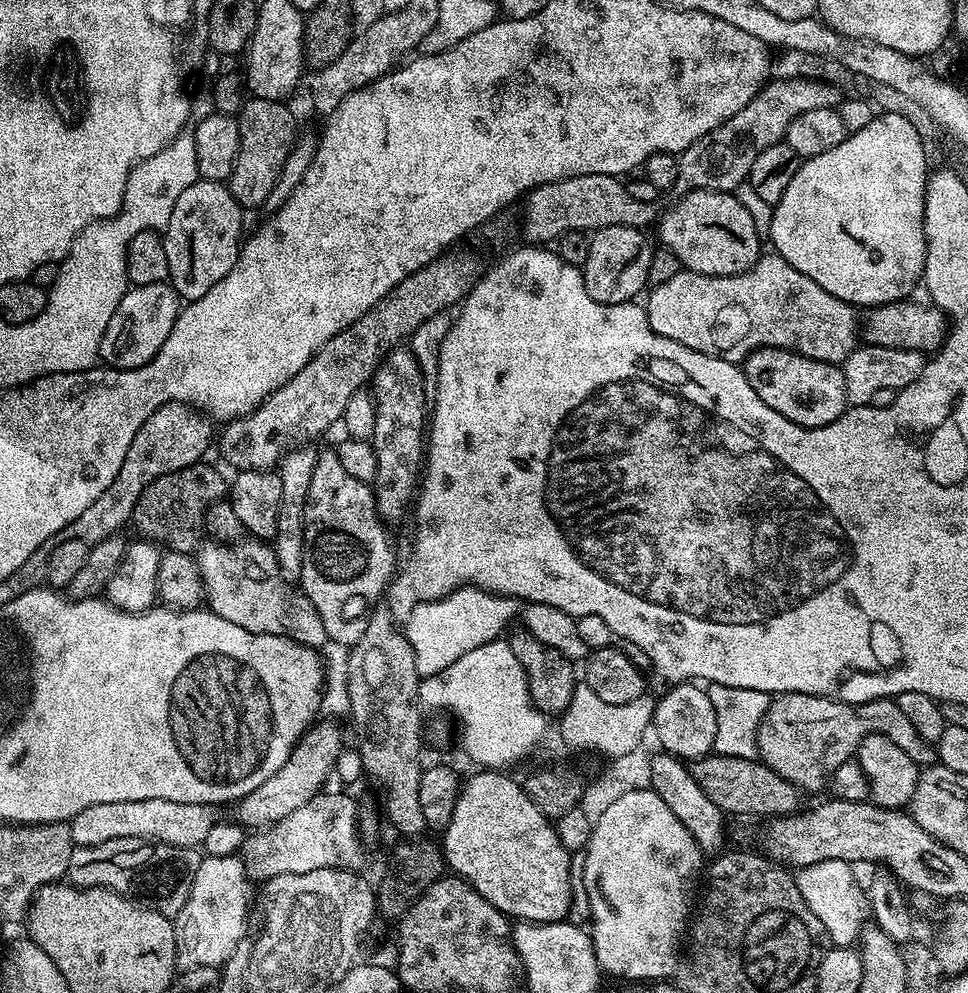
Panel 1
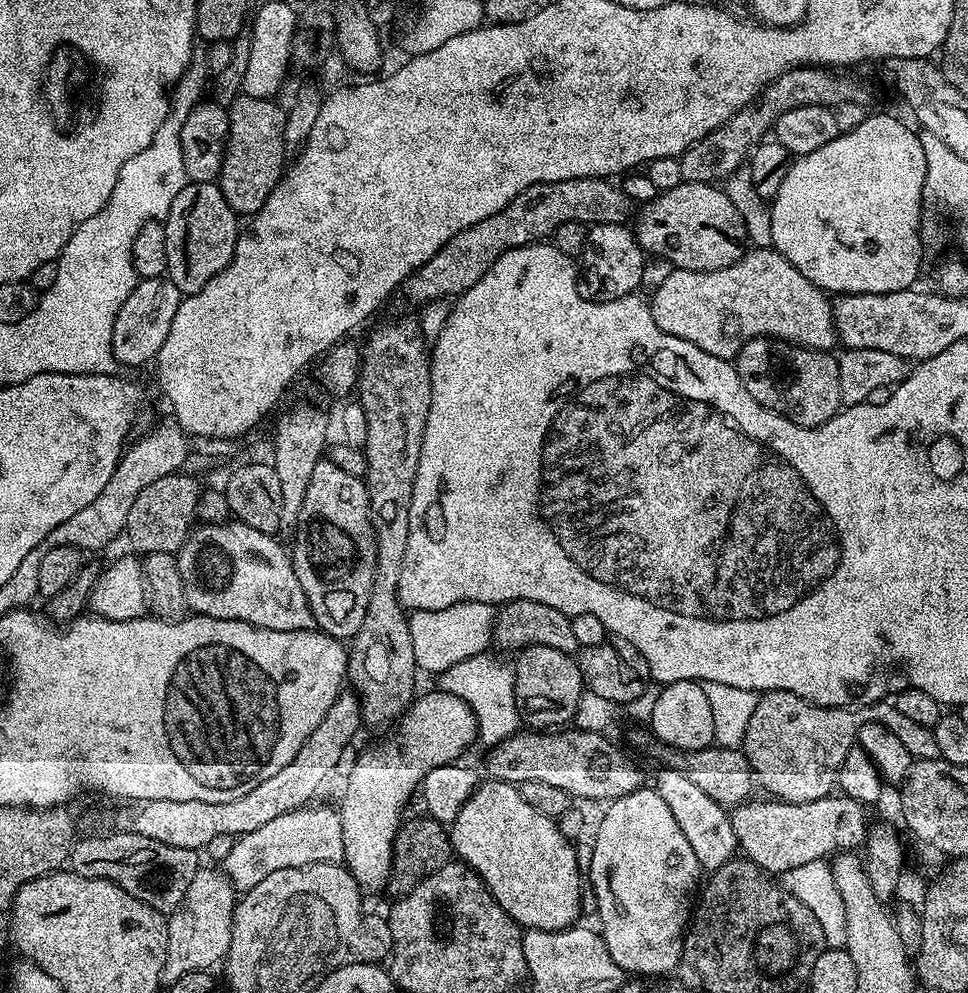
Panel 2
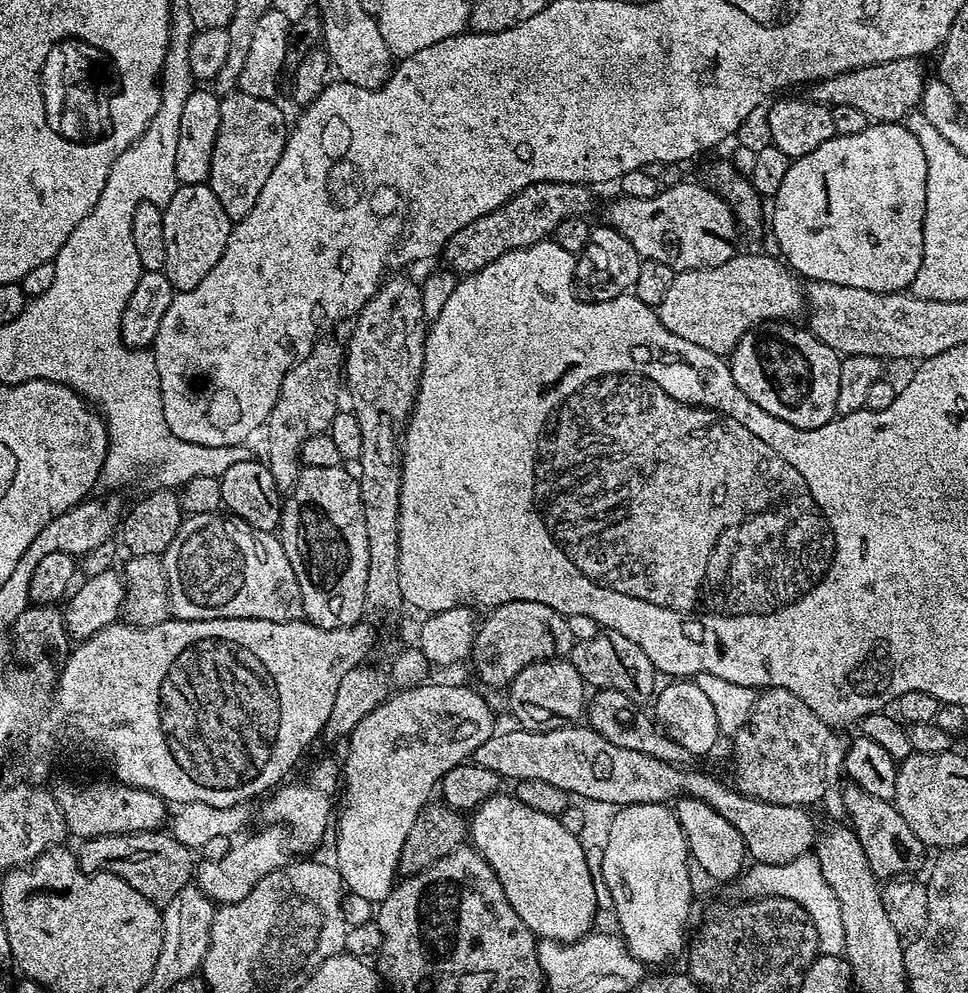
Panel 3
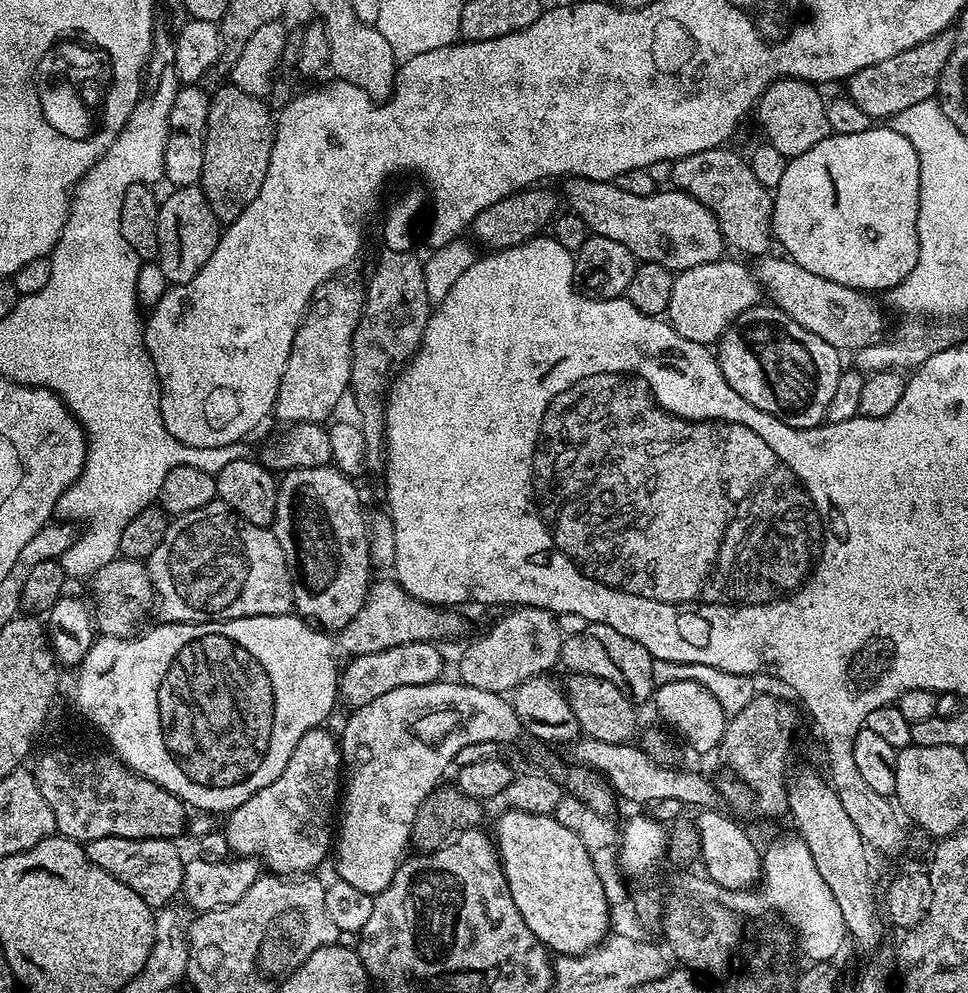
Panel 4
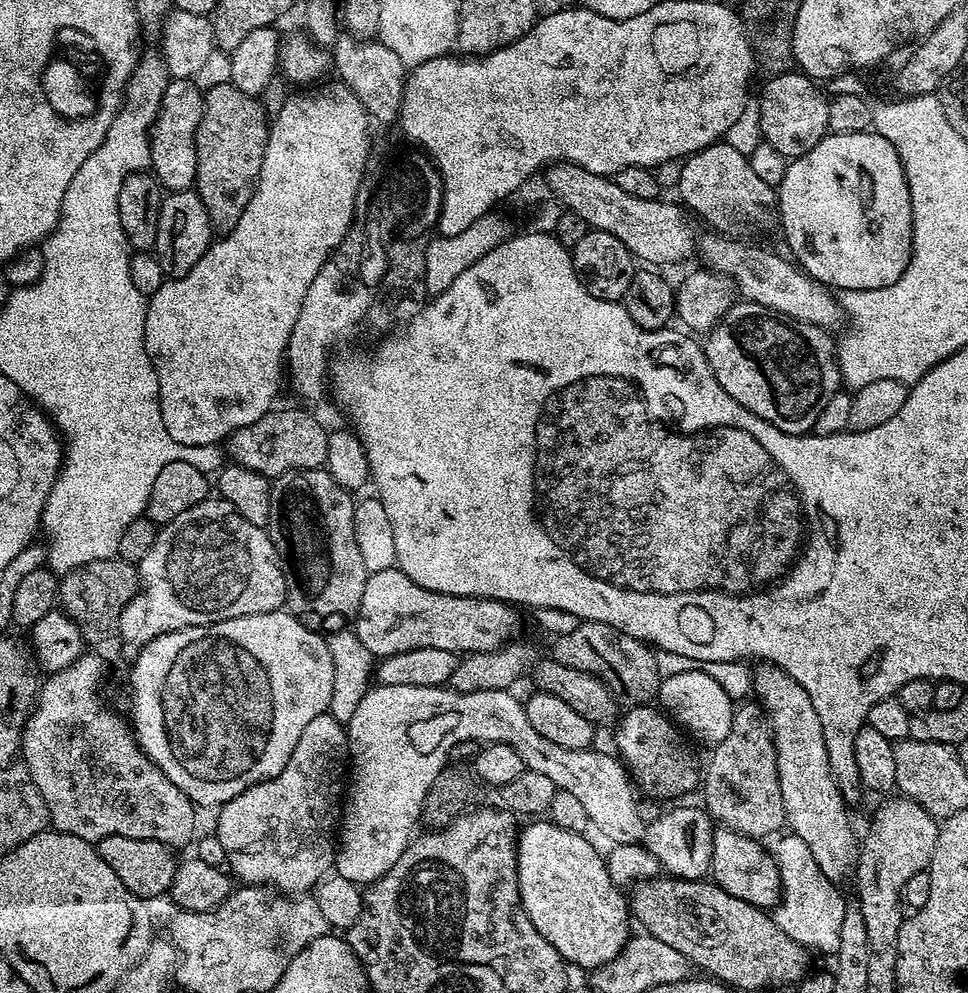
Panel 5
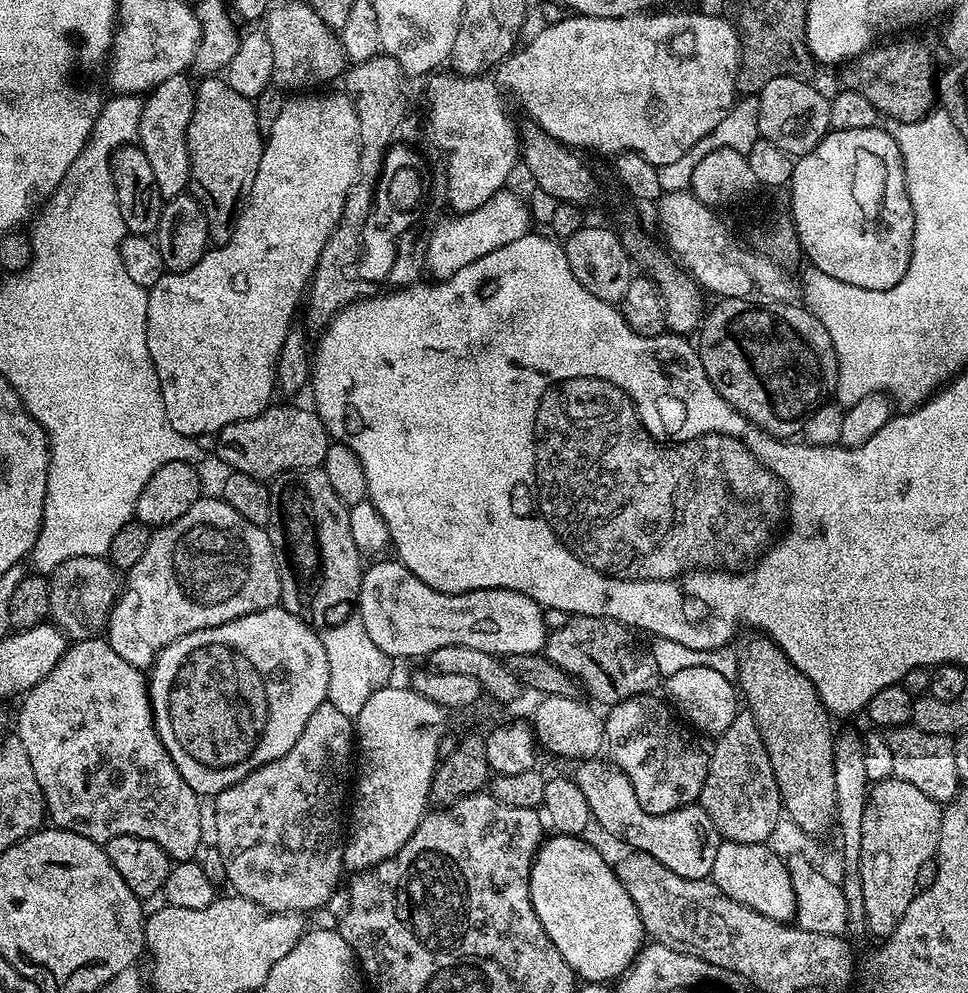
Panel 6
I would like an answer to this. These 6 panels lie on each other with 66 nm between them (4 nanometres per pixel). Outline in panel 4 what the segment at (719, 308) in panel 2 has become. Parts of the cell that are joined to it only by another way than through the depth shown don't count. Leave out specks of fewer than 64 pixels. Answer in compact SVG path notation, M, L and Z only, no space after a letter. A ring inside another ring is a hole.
M728 259L687 268L673 279L666 319L682 338L705 346L715 345L742 313L761 303L762 289L755 271Z

